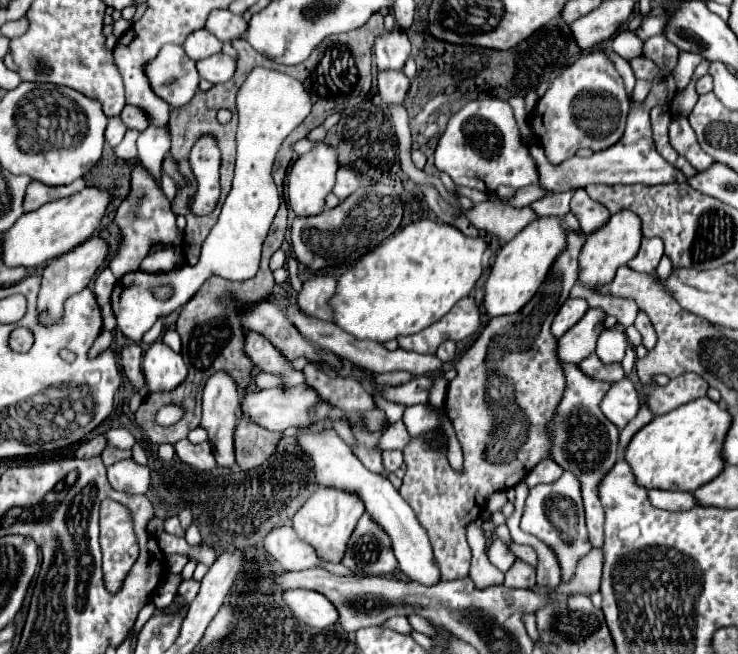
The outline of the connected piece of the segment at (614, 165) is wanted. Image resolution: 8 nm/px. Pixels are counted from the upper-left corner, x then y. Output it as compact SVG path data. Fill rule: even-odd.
M632 106L630 114L628 114L628 124L626 124L626 132L620 138L620 142L616 142L614 146L594 152L590 158L568 158L562 164L550 164L548 158L544 156L542 146L532 144L530 146L530 156L536 162L536 170L538 170L538 178L540 178L540 186L550 192L568 192L568 190L576 190L576 188L586 188L590 184L666 184L670 182L668 178L680 178L680 182L686 182L684 174L672 166L670 162L662 160L660 154L654 148L652 142L652 130L650 130L650 118L648 118L650 108L640 108L640 106Z

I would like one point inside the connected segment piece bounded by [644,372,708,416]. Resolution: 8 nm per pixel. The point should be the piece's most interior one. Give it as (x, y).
(687, 387)

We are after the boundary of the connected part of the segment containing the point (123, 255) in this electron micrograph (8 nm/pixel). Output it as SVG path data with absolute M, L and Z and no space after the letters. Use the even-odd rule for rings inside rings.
M142 166L132 168L132 190L124 198L124 202L118 206L114 222L118 224L120 232L122 232L122 248L108 264L112 274L136 272L142 258L148 254L150 246L156 242L170 244L170 246L180 246L180 242L182 242L182 232L176 226L176 214L172 212L170 202L166 200L160 184L154 182L150 178L150 174L146 172L146 168L142 168Z

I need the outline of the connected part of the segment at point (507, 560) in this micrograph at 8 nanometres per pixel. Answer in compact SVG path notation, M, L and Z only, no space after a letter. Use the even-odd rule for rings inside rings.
M494 540L494 542L488 546L488 558L490 558L490 562L492 562L498 570L502 570L502 572L506 572L506 570L514 564L514 560L516 560L516 556L508 550L508 546L506 546L502 540Z

